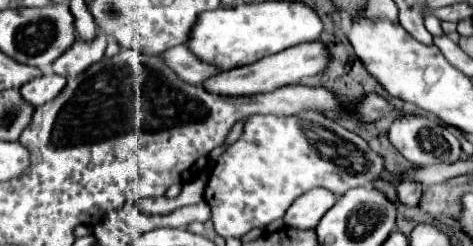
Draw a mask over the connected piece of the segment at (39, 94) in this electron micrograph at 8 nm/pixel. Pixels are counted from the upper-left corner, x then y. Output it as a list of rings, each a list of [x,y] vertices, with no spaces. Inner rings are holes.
[[[48,73],[48,75],[38,77],[38,79],[30,81],[30,83],[26,83],[24,87],[20,87],[20,95],[32,107],[40,107],[40,105],[48,103],[50,99],[54,99],[62,91],[64,85],[66,85],[64,77]]]

